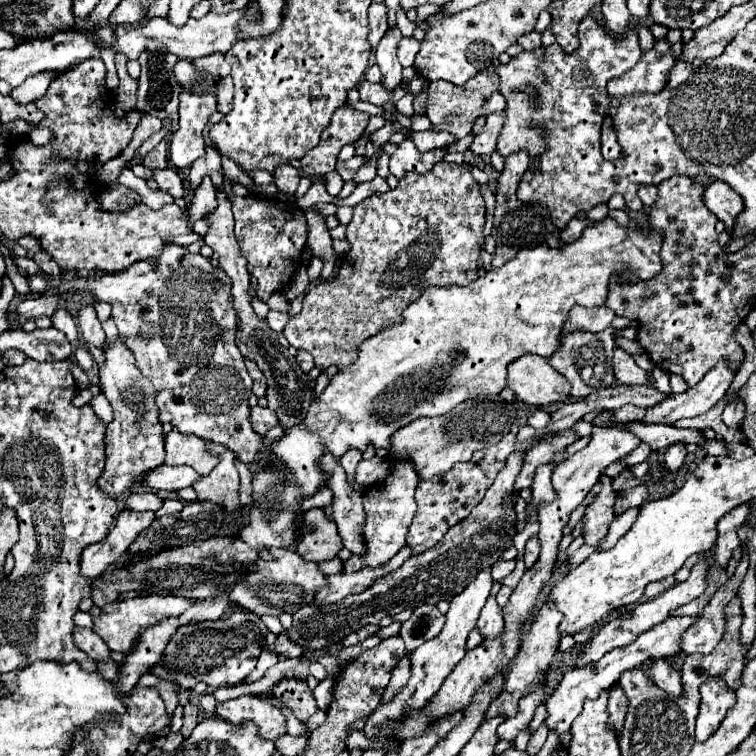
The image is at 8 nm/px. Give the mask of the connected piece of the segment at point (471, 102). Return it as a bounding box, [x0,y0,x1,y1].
[427,71,499,139]

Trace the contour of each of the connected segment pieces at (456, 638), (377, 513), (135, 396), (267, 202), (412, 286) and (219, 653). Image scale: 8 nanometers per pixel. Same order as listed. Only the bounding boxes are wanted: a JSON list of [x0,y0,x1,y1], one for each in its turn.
[[363,569,493,739],[343,461,419,573],[99,337,163,497],[229,183,307,301],[285,161,485,369],[163,609,267,689]]

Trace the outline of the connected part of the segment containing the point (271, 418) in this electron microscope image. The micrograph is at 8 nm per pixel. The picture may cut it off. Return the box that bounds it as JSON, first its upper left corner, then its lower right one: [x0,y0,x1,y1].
[251,405,279,435]

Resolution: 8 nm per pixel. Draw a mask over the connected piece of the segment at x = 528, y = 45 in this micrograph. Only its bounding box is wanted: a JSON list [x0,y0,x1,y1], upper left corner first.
[517,33,541,51]

